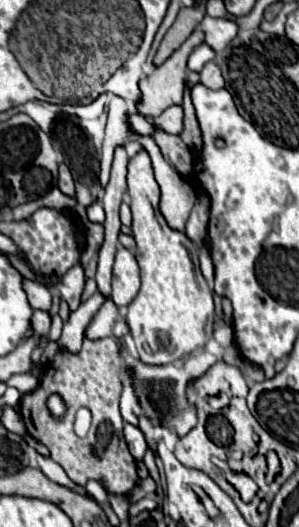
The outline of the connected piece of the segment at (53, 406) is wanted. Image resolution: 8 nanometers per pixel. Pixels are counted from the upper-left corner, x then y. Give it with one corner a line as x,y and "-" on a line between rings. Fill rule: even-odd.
52,393
50,397
48,397
48,401
46,401
46,407
48,407
48,411
50,411
50,415
54,417
54,419
62,419
64,415
66,415
66,403
64,403
64,399
60,399
60,395
56,395
56,393

